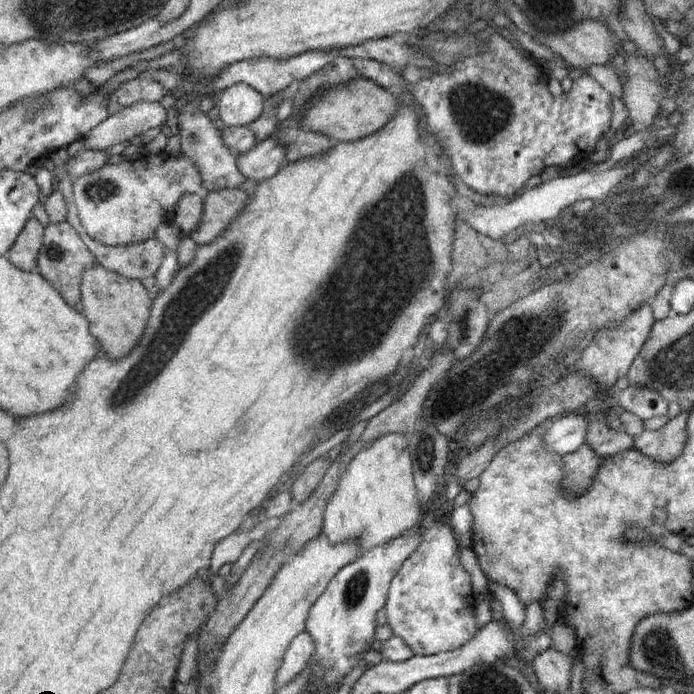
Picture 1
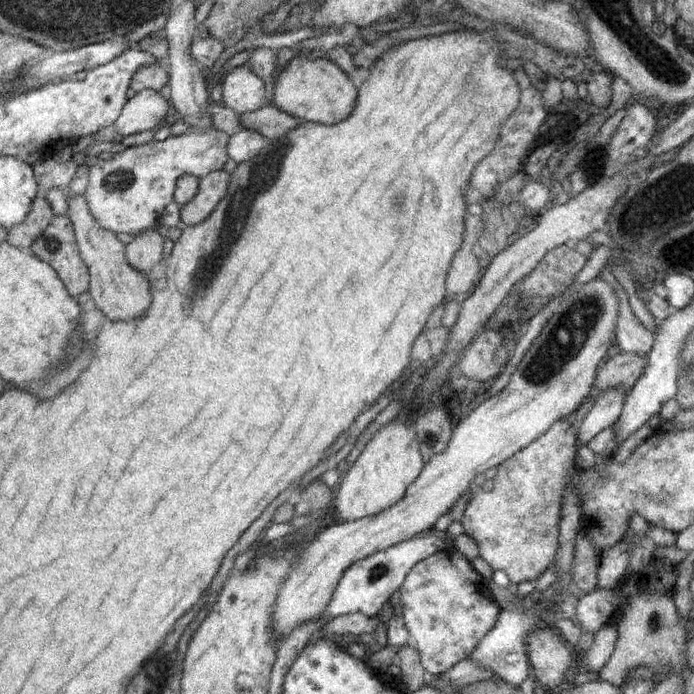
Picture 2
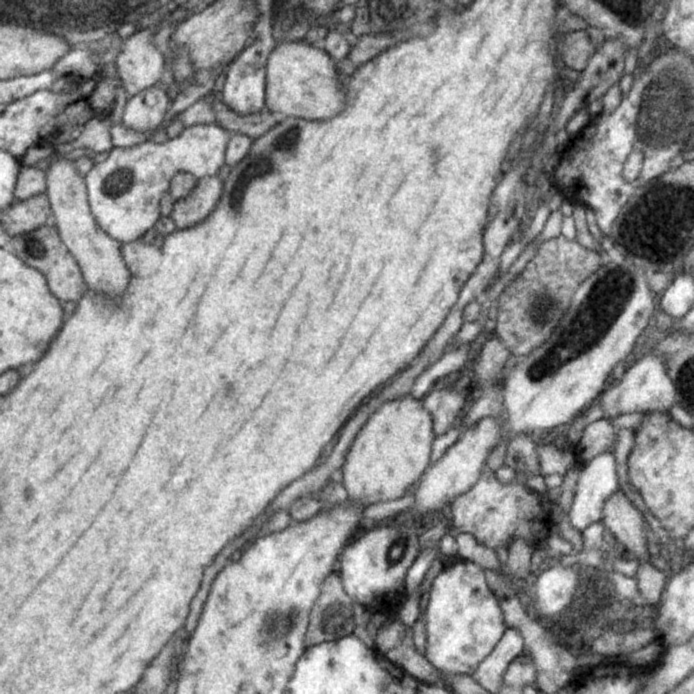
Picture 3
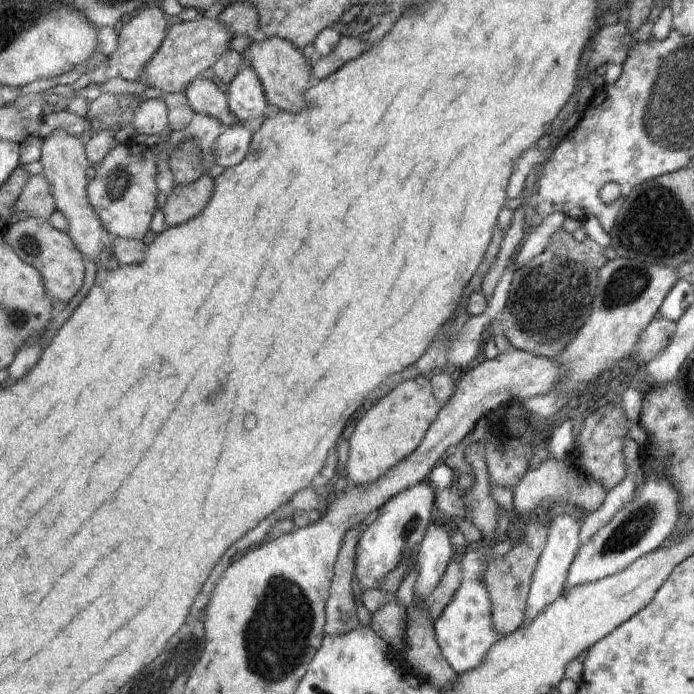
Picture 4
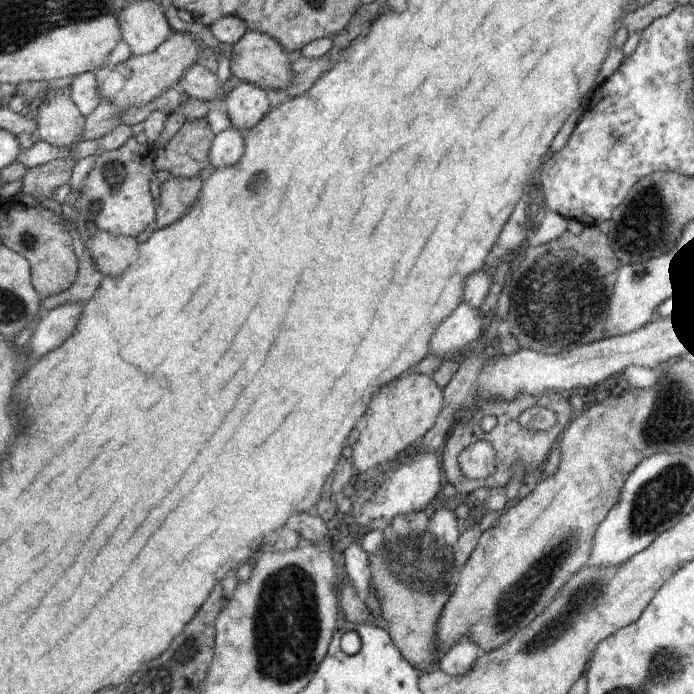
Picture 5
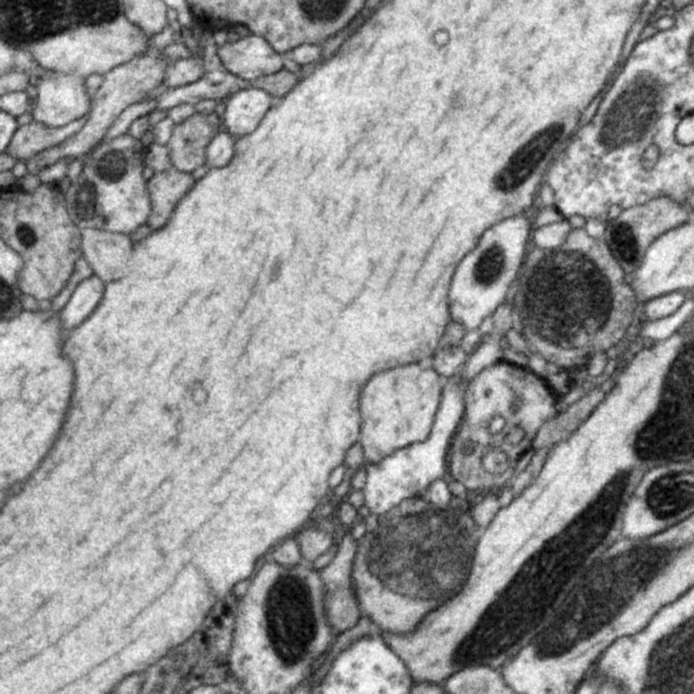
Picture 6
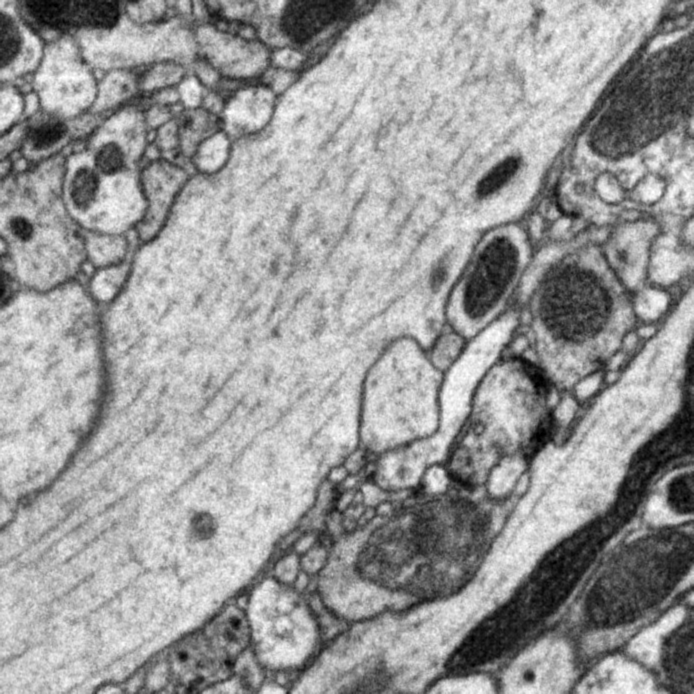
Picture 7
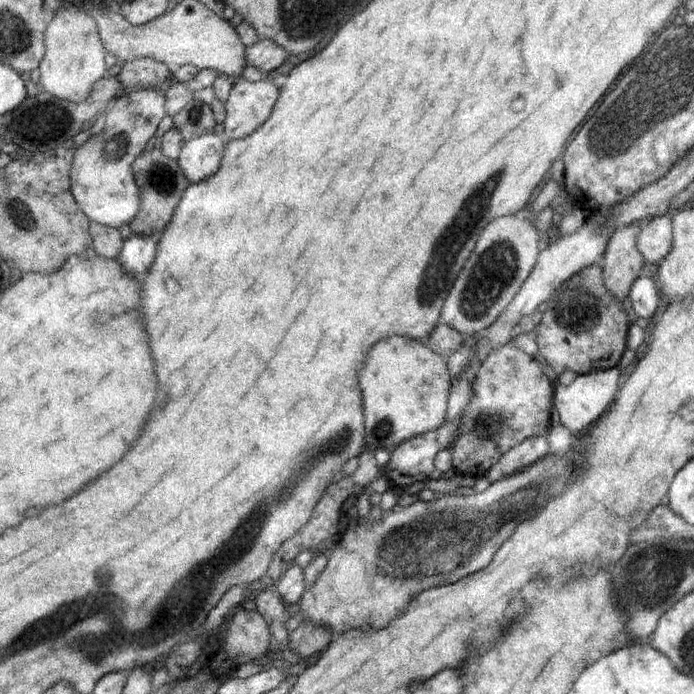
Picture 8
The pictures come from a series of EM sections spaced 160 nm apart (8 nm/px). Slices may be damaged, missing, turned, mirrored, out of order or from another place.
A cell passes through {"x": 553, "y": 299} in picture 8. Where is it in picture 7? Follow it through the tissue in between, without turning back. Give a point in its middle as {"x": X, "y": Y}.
{"x": 581, "y": 312}

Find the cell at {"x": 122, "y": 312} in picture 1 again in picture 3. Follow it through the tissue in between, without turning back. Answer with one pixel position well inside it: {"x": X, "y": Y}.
{"x": 100, "y": 255}

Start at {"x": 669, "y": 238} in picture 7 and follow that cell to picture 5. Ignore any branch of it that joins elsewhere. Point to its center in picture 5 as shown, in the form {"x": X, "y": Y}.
{"x": 641, "y": 288}

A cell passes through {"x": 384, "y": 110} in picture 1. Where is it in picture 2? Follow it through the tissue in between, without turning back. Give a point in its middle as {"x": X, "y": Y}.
{"x": 316, "y": 91}

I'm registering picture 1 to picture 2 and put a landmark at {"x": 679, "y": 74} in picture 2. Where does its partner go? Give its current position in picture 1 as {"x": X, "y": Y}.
{"x": 669, "y": 83}

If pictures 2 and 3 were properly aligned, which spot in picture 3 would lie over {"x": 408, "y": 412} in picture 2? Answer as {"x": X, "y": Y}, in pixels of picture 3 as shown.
{"x": 410, "y": 409}

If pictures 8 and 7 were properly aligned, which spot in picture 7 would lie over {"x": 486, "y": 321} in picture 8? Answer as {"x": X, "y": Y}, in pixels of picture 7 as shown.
{"x": 486, "y": 324}

